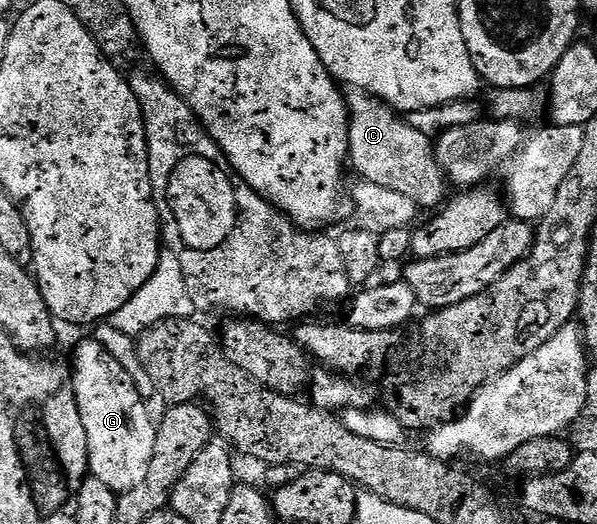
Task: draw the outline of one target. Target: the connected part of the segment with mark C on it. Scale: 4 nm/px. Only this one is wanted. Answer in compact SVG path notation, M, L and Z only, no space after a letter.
M351 88L346 98L350 116L348 155L351 170L353 167L365 183L394 189L394 193L406 193L406 197L415 201L417 208L439 208L449 194L450 183L436 159L433 140L412 128L403 114L362 89Z

